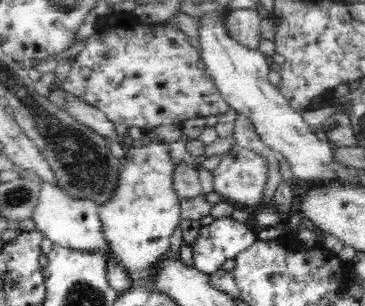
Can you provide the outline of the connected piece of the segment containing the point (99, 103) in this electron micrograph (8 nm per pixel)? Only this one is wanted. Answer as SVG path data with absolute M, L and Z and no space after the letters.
M162 23L95 29L73 63L70 74L62 82L62 90L99 108L112 122L122 123L128 128L137 126L150 131L160 124L182 124L190 119L224 114L230 107L208 76L202 57L198 56L190 38L172 26L162 26Z

